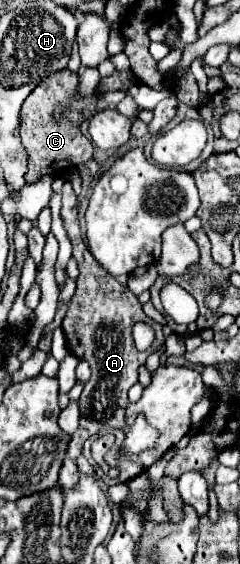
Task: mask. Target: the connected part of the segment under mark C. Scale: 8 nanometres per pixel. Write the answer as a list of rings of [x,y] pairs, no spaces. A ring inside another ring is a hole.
[[[70,70],[54,72],[46,76],[24,100],[20,110],[20,140],[30,154],[30,170],[26,172],[26,184],[38,182],[44,174],[54,172],[56,162],[64,162],[68,168],[76,168],[92,158],[94,146],[92,142],[80,132],[80,124],[96,114],[96,100],[98,94],[110,90],[128,90],[136,82],[136,76],[130,72],[114,72],[112,76],[100,78],[92,96],[78,96],[78,74]],[[58,102],[66,102],[68,108],[62,112],[60,118],[54,116],[54,106]]]

